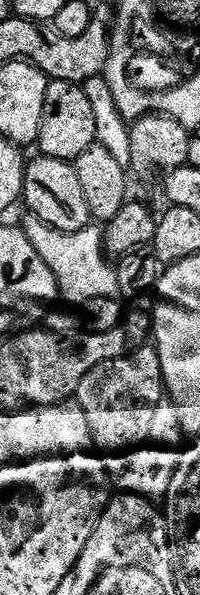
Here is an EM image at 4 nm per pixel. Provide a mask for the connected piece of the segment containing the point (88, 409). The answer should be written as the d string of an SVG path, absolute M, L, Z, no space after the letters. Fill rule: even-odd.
M147 345L128 353L128 357L116 357L96 365L80 381L76 402L84 417L88 417L88 429L92 429L94 446L107 456L117 451L133 452L149 440L152 433L152 413L164 397L162 366L157 346Z

